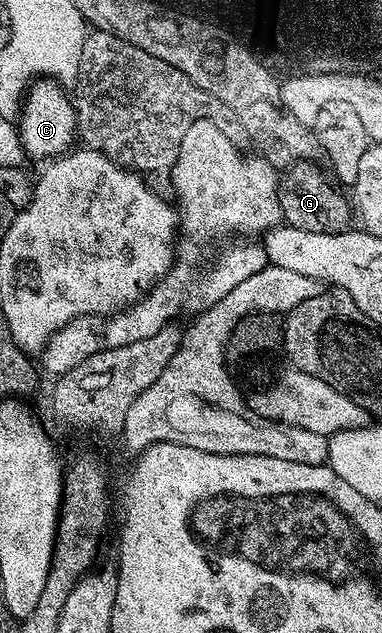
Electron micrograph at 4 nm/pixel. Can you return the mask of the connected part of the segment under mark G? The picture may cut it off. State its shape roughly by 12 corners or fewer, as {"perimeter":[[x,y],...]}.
{"perimeter":[[311,159],[283,173],[290,228],[338,234],[354,224],[349,197]]}

